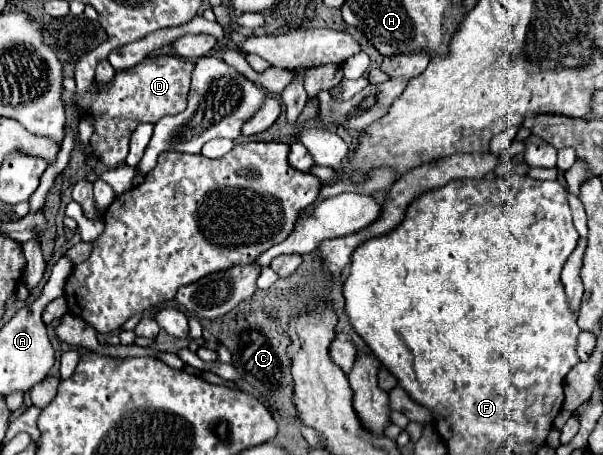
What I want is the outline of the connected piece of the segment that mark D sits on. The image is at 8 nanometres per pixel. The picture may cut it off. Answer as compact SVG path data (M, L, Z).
M147 56L147 60L139 62L137 66L125 72L117 72L109 86L97 84L95 92L77 100L77 112L87 108L95 116L95 132L91 136L91 146L105 166L115 168L125 162L131 132L139 124L155 124L167 114L179 114L185 110L191 72L193 62L189 60L177 56Z

